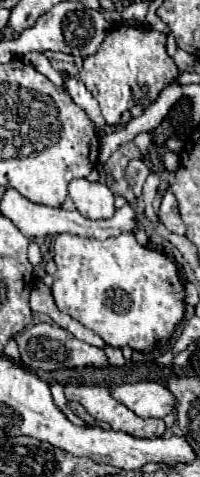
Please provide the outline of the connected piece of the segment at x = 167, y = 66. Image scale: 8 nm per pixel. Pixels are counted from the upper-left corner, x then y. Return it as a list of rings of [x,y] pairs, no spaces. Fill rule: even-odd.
[[[114,25],[104,39],[100,51],[84,59],[80,81],[100,103],[100,111],[108,125],[118,125],[124,111],[140,105],[150,107],[162,89],[178,77],[176,63],[166,53],[166,35],[148,25]]]

